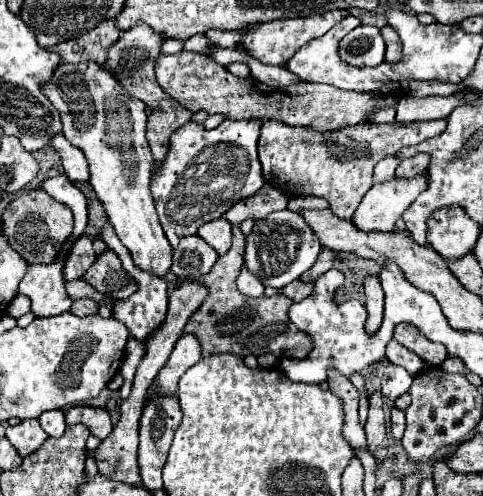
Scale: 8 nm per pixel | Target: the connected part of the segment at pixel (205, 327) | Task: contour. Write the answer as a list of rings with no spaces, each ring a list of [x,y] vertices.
[[[232,226],[232,234],[234,234],[234,240],[232,240],[232,248],[220,256],[214,264],[214,268],[202,276],[198,282],[206,284],[210,294],[208,298],[204,300],[204,304],[198,308],[198,312],[194,312],[194,316],[190,318],[190,322],[186,324],[184,332],[198,332],[200,334],[200,340],[202,340],[202,354],[206,356],[206,352],[234,352],[234,354],[240,354],[240,356],[246,356],[248,352],[252,354],[262,354],[262,352],[272,352],[276,354],[278,358],[306,358],[312,350],[312,338],[310,334],[298,330],[296,334],[292,334],[292,322],[288,318],[288,306],[292,304],[292,300],[284,294],[276,294],[272,298],[268,296],[262,296],[262,298],[250,298],[250,296],[244,296],[238,288],[236,288],[236,276],[238,276],[238,262],[244,262],[244,234],[240,232],[240,226]]]

